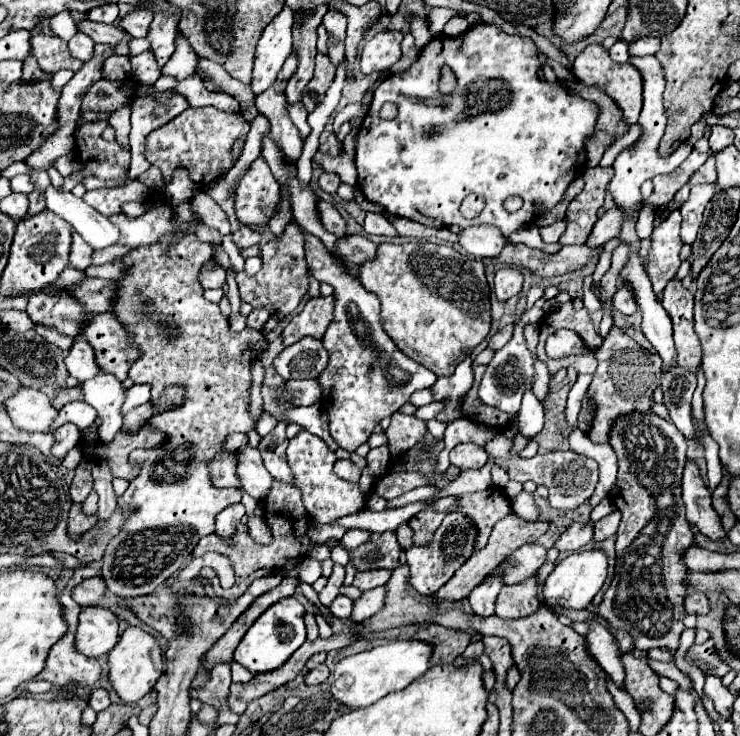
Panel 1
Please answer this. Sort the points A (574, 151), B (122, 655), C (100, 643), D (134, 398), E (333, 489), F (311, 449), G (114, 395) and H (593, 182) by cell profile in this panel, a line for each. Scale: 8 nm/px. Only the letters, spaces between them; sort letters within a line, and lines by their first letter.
A
B
C
D
E F
G
H

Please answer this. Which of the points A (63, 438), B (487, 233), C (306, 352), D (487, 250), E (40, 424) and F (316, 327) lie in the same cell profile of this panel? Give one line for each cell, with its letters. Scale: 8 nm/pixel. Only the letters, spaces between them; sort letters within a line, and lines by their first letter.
A
B D
C
E
F

